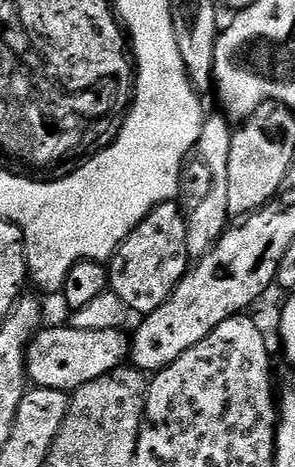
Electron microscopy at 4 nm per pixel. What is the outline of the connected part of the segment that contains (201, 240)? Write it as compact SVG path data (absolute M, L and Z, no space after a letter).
M207 115L203 119L196 149L196 156L202 159L202 164L210 175L210 189L207 190L206 197L186 216L188 250L195 261L203 260L213 250L232 220L232 213L228 206L228 156L232 154L234 132L231 121L225 115L217 115Z

